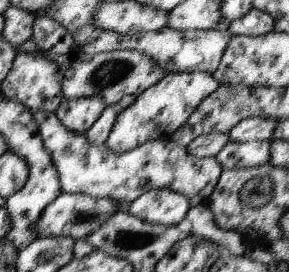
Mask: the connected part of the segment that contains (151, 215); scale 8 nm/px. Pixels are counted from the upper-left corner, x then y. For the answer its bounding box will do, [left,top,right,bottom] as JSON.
[124,189,189,227]

